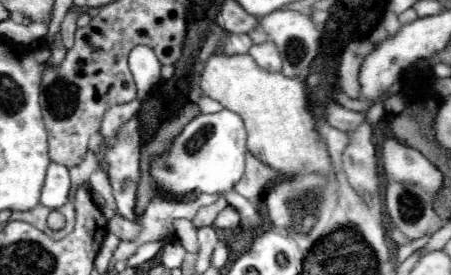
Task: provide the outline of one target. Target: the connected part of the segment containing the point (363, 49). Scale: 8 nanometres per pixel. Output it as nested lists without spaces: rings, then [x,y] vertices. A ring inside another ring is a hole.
[[[355,40],[351,42],[343,56],[341,56],[341,64],[339,64],[339,86],[341,90],[349,96],[349,98],[357,98],[359,96],[359,68],[365,60],[367,54],[371,54],[375,46],[369,40]]]

